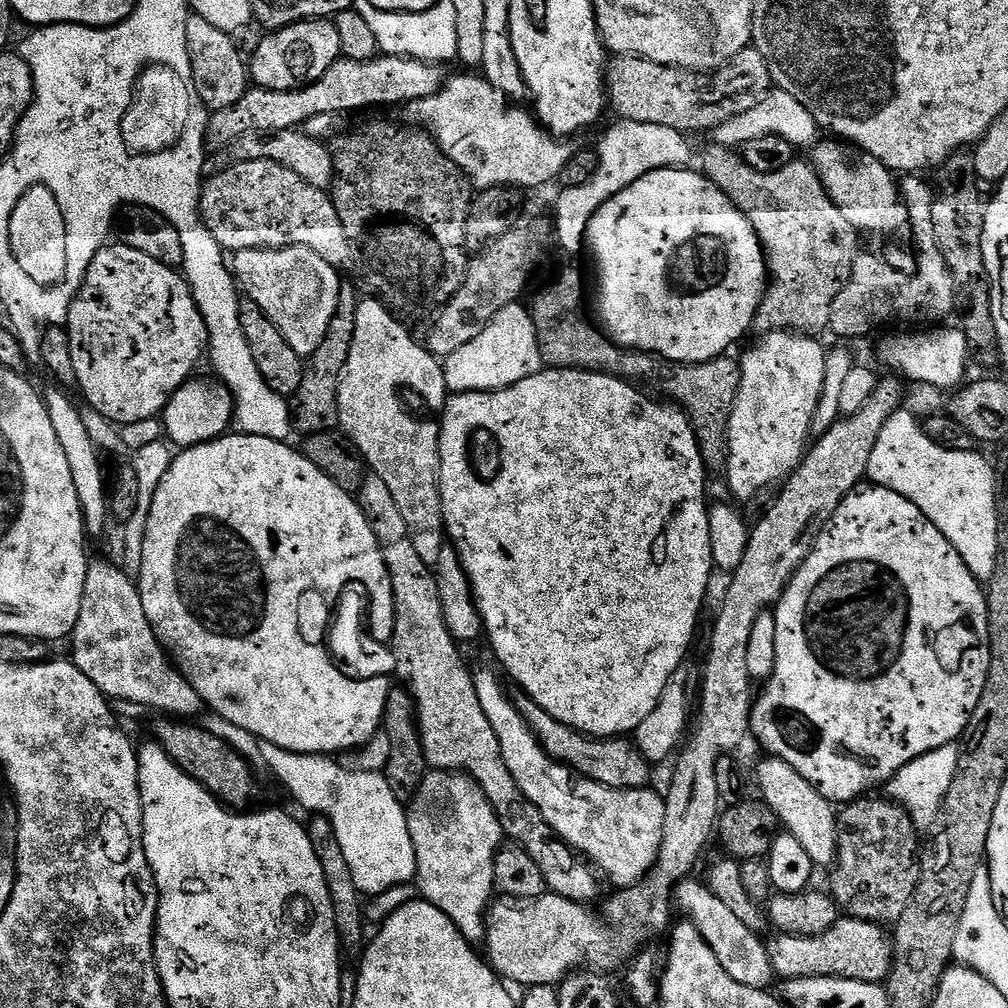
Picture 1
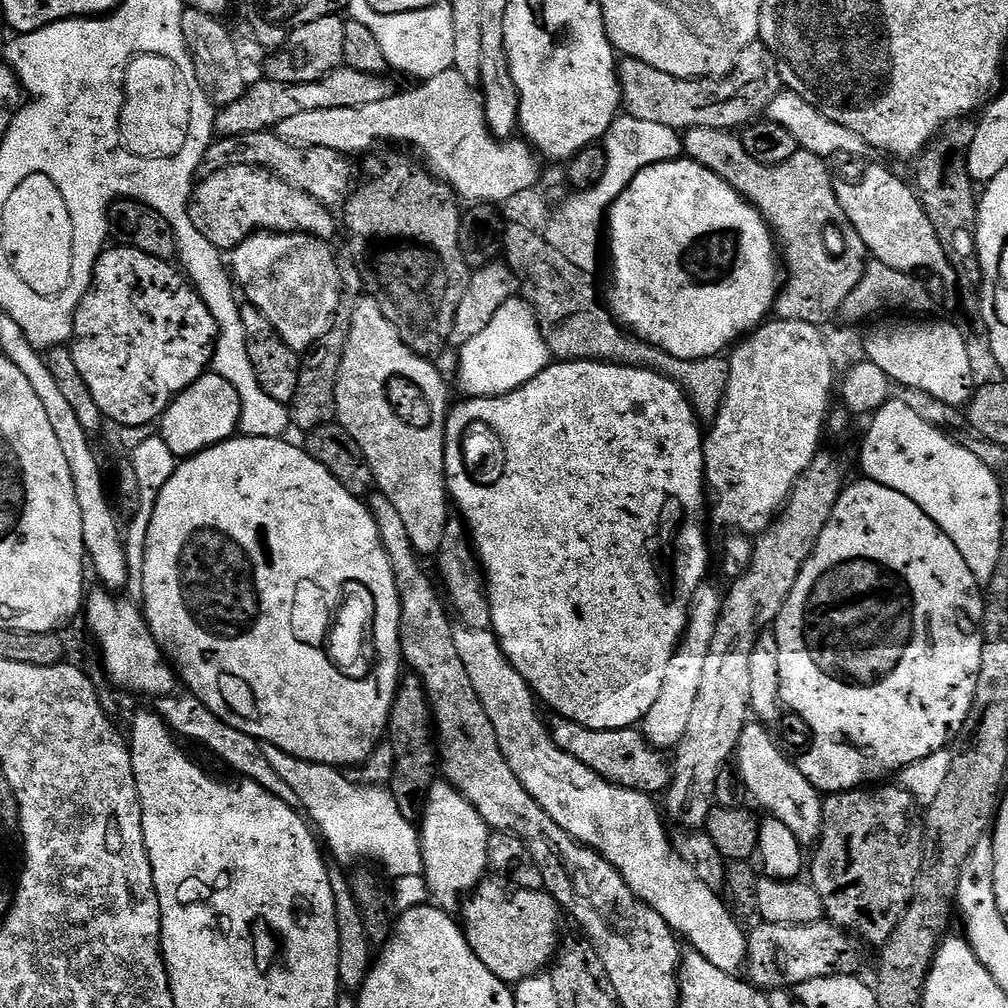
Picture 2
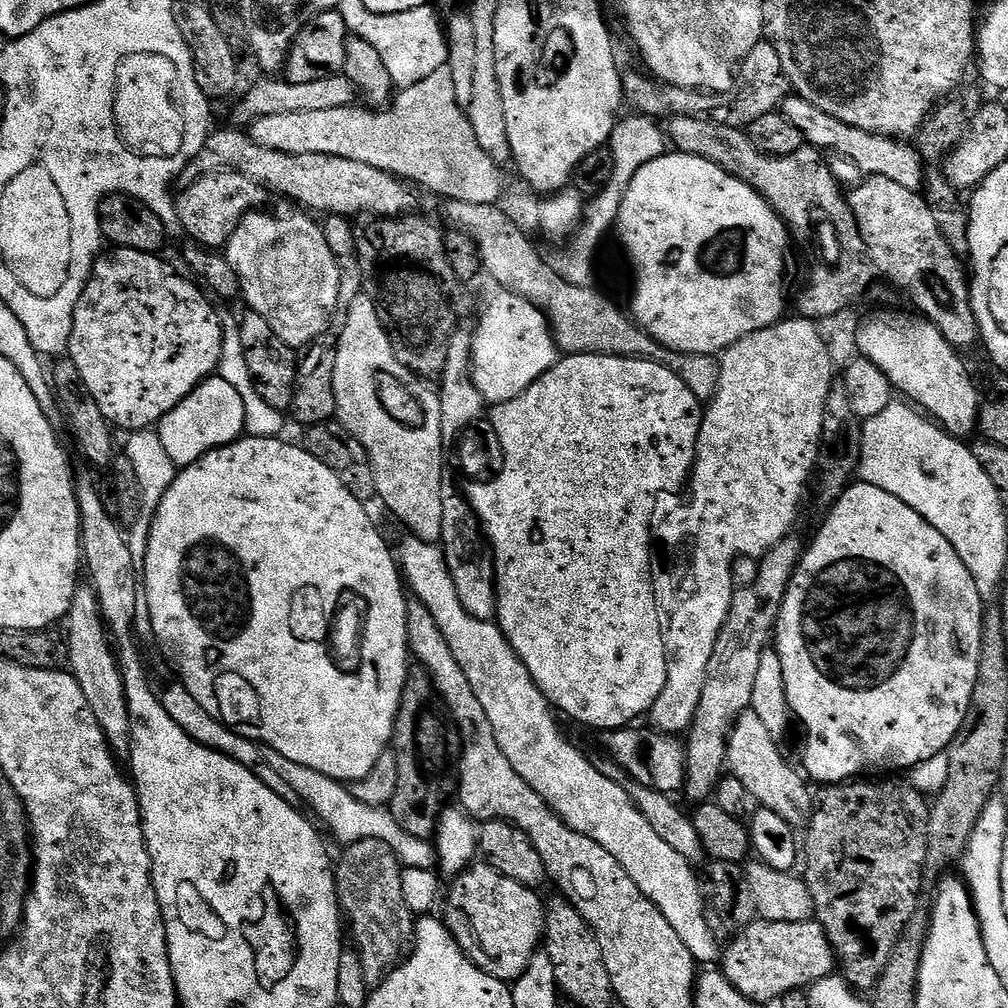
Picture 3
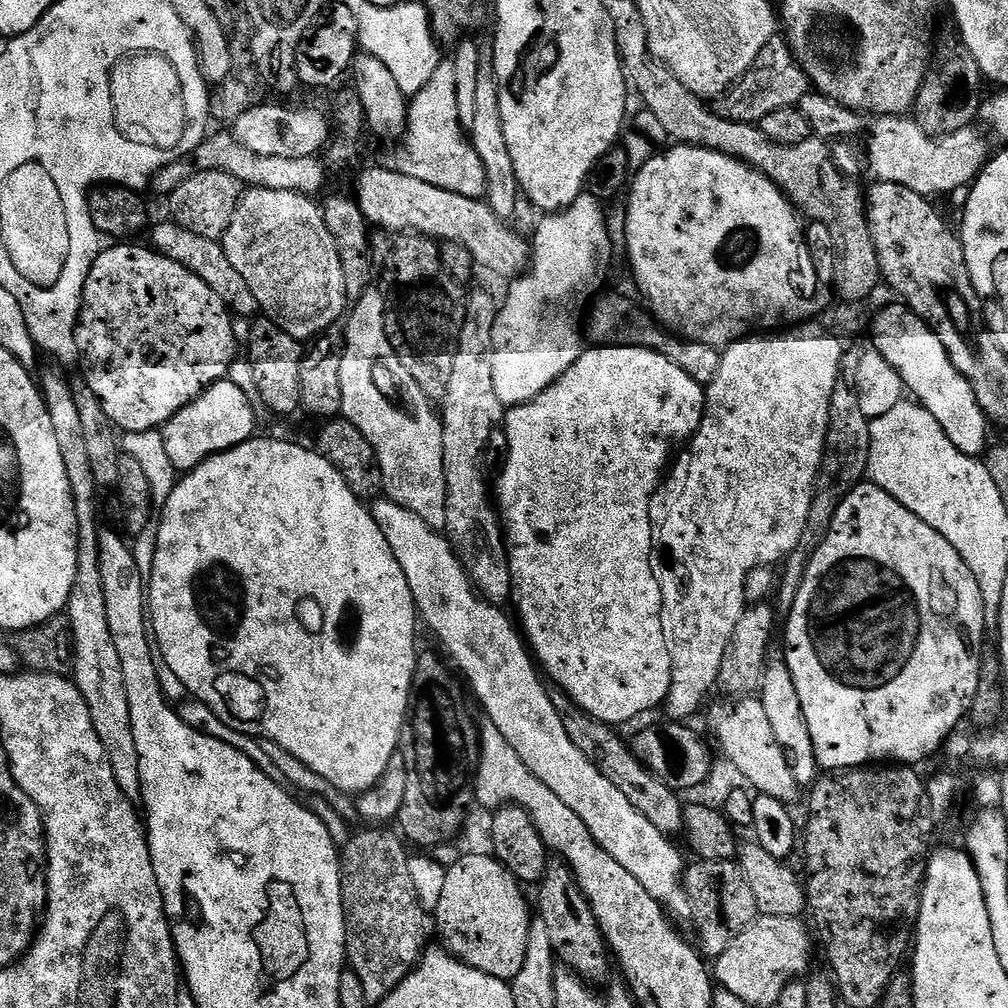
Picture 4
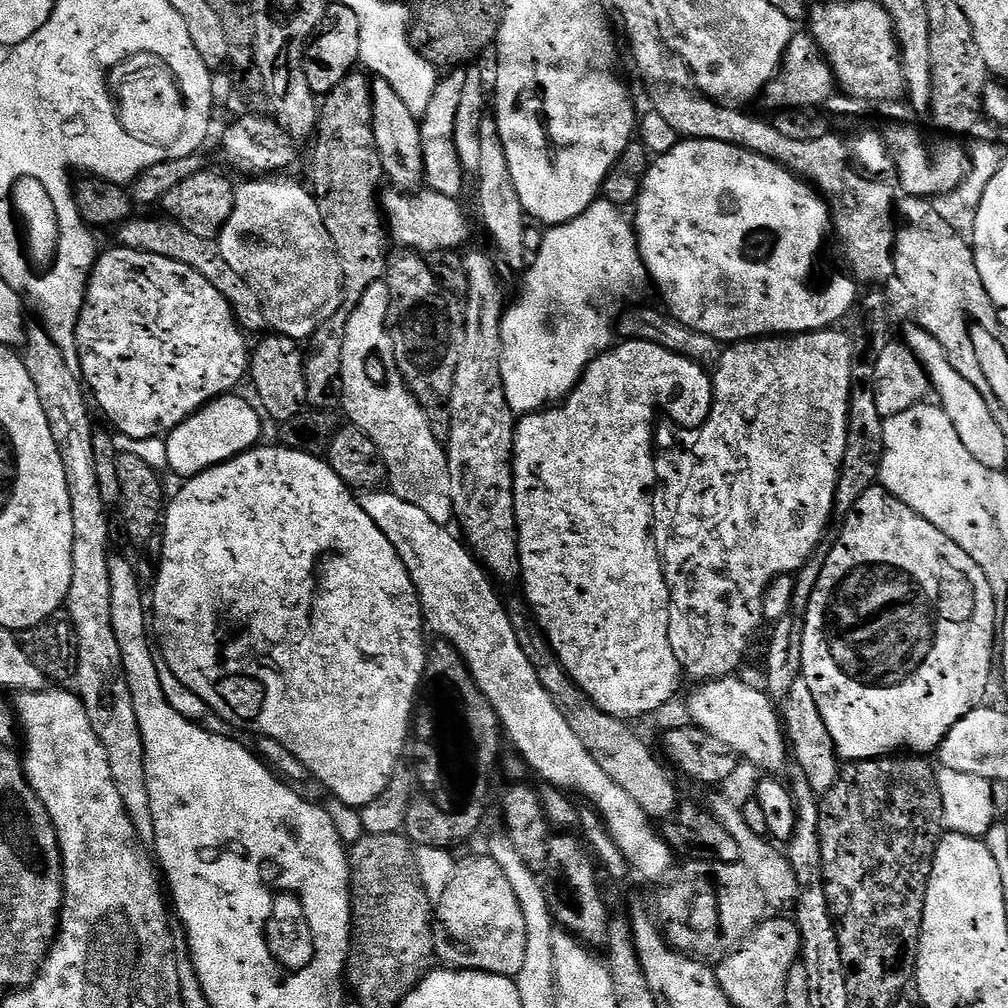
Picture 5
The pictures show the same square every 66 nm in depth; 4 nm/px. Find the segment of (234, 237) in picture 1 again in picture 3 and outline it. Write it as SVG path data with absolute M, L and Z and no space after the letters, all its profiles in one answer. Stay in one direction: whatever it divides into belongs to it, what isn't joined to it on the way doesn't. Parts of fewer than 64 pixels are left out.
M215 172L206 178L198 178L198 182L194 182L176 196L176 220L196 239L193 241L197 245L209 250L220 250L227 245L242 218L253 210L263 209L268 199L268 189L246 178L246 174Z

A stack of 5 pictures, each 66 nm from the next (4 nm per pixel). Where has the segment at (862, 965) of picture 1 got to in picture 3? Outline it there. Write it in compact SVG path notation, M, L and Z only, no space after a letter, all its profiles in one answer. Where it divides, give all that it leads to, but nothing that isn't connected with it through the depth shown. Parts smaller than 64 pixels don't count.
M759 918L743 929L744 932L733 942L722 956L724 977L734 985L743 996L753 1000L757 1006L764 1006L771 1000L779 1001L790 992L807 989L809 985L833 975L837 971L838 961L830 938L819 920L813 918L806 922L770 922Z

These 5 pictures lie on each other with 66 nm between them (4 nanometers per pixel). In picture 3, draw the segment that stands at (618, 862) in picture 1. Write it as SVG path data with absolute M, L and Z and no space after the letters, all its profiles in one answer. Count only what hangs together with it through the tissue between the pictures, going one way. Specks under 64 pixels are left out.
M411 534L405 537L400 544L400 552L398 548L398 562L402 567L403 579L411 593L413 590L416 594L415 599L424 604L430 614L434 614L442 636L446 638L446 642L450 642L450 650L454 650L454 658L458 658L458 666L462 666L466 678L470 678L470 686L474 689L478 702L482 702L482 710L486 710L486 718L490 718L490 726L494 726L494 736L498 738L498 744L502 746L506 758L510 758L514 770L518 770L524 781L534 790L538 790L545 802L574 830L594 838L598 846L606 846L606 850L610 850L610 854L614 854L614 858L622 862L626 874L630 874L636 884L647 885L654 866L661 863L663 850L663 840L658 838L658 834L654 834L654 826L650 826L650 822L640 813L638 806L629 798L621 784L615 784L613 780L603 776L599 767L595 763L591 764L560 733L552 705L534 682L530 670L521 662L510 642L504 637L499 623L474 618L468 613L466 606L462 606L462 598L458 596L458 590L454 588L454 578L450 578L450 570L446 566L443 547L439 543L431 544Z

